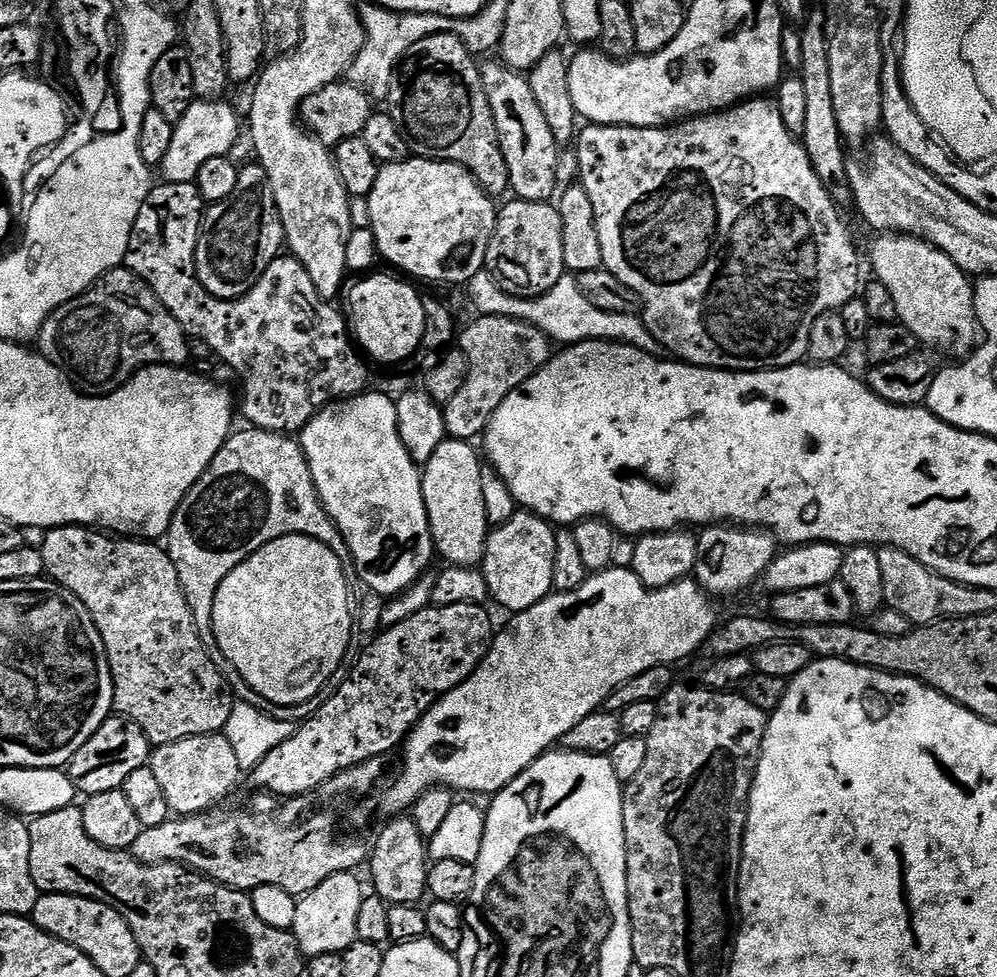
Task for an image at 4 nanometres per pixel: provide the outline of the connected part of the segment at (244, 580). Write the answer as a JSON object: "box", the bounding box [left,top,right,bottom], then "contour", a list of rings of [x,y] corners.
{"box":[212,536,354,709],"contour":[[[312,536],[274,538],[274,542],[266,542],[266,546],[254,550],[250,558],[234,566],[234,570],[230,570],[226,578],[222,578],[222,586],[218,586],[218,594],[214,598],[214,618],[212,619],[214,638],[218,646],[222,646],[222,654],[226,654],[230,662],[234,662],[238,674],[242,674],[242,678],[246,678],[246,682],[250,682],[250,686],[258,690],[258,694],[262,694],[262,698],[278,706],[290,706],[295,709],[299,704],[314,699],[327,686],[328,679],[339,670],[340,663],[343,662],[344,655],[352,644],[352,607],[354,607],[354,601],[352,593],[348,591],[348,573],[345,572],[342,561],[334,554],[334,550],[330,550],[321,540],[316,540]]]}

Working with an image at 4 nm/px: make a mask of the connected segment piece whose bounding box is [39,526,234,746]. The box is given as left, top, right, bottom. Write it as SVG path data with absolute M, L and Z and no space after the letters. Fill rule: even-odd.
M92 526L49 528L43 533L43 536L44 544L41 543L39 549L44 559L45 573L56 583L62 585L63 588L70 590L83 602L86 610L90 610L90 614L102 634L102 642L106 646L106 654L108 655L112 681L114 682L115 711L119 715L128 717L129 720L138 722L138 726L142 726L149 744L153 746L178 742L187 736L201 736L211 732L223 733L234 705L232 689L228 687L224 676L214 666L212 659L208 657L208 651L205 650L204 643L200 640L200 632L196 629L196 620L192 617L192 607L189 606L186 594L182 590L182 582L178 578L178 570L174 566L172 559L168 557L167 551L159 543L149 542L143 538L117 538L115 535L105 534Z

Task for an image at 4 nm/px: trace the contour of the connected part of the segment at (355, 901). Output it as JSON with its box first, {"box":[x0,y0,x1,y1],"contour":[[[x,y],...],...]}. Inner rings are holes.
{"box":[290,872,366,957],"contour":[[[343,872],[333,874],[314,890],[310,890],[297,899],[297,914],[290,929],[296,937],[298,946],[305,957],[318,954],[344,953],[356,938],[358,930],[358,909],[366,895],[366,889],[360,885],[359,875]]]}

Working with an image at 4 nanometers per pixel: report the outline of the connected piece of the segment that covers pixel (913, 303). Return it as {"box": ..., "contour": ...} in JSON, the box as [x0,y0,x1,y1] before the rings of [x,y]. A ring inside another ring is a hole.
{"box":[872,234,981,358],"contour":[[[884,234],[872,248],[875,279],[890,289],[898,305],[898,321],[905,324],[921,345],[941,348],[952,358],[967,358],[976,351],[981,339],[980,321],[976,319],[974,284],[971,279],[933,244],[918,236]]]}

